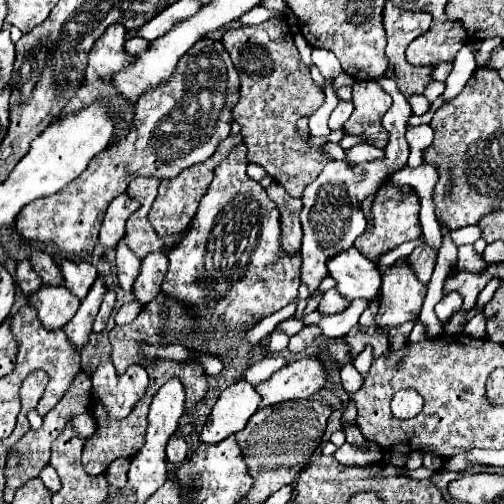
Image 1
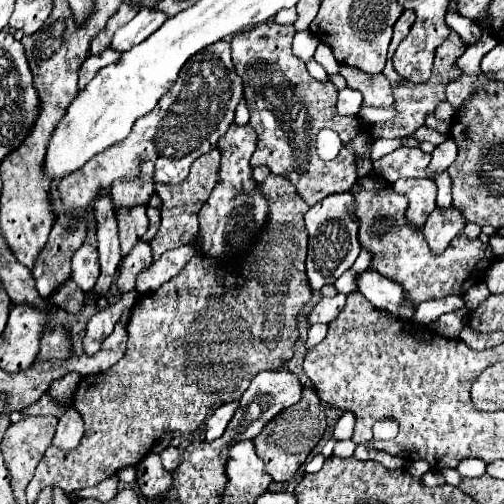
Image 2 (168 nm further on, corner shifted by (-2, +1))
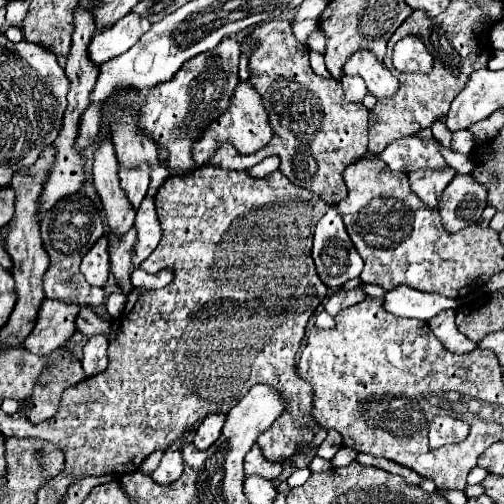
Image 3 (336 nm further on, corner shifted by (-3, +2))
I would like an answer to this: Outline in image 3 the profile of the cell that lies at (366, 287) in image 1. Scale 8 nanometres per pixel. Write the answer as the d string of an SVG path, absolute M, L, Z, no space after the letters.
M404 286L404 288L394 288L386 292L384 306L388 308L388 312L396 316L428 322L430 318L434 318L444 310L456 310L458 302L442 294L426 294Z

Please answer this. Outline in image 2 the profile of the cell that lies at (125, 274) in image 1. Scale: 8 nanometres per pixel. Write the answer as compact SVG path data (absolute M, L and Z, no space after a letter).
M145 205L133 207L133 209L119 209L119 241L121 241L121 257L127 257L131 253L133 245L139 241L139 237L147 229L147 215Z

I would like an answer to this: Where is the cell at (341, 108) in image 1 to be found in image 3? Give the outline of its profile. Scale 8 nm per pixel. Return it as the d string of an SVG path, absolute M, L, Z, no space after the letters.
M344 76L342 86L344 86L344 94L348 96L348 100L362 102L362 98L366 94L366 84L360 76Z

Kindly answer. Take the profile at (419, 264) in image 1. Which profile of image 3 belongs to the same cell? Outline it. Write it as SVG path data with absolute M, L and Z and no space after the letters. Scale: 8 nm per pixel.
M456 174L454 180L446 186L446 190L444 190L442 198L440 198L440 204L438 204L440 216L442 216L442 224L444 224L446 232L454 234L454 232L460 232L462 228L470 226L472 220L478 222L480 216L482 216L482 210L488 206L488 198L486 196L488 196L486 188L474 176L470 176L470 174Z

